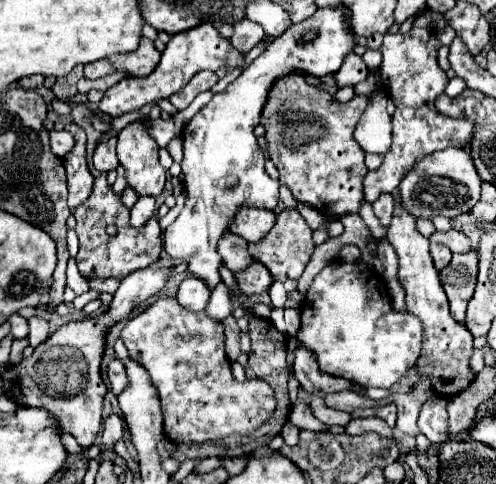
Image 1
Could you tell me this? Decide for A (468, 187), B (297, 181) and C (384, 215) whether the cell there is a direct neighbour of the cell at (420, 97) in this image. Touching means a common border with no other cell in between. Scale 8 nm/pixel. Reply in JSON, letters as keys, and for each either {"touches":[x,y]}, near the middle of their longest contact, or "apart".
{"A":{"touches":[423,157]},"B":{"touches":[362,186]},"C":{"touches":[383,193]}}

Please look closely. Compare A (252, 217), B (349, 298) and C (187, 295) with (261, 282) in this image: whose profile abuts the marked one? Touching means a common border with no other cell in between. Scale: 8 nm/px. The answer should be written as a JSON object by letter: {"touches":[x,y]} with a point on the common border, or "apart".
{"A":"apart","B":"apart","C":"apart"}

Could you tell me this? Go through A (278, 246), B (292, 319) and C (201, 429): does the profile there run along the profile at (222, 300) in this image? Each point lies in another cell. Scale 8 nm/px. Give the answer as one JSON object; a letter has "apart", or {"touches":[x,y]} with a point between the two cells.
{"A":"apart","B":"apart","C":{"touches":[211,317]}}

